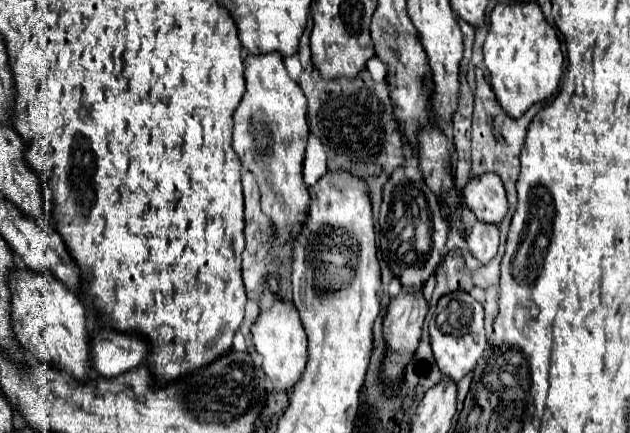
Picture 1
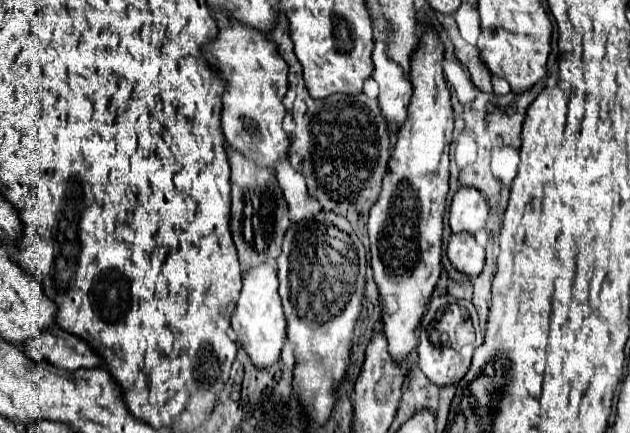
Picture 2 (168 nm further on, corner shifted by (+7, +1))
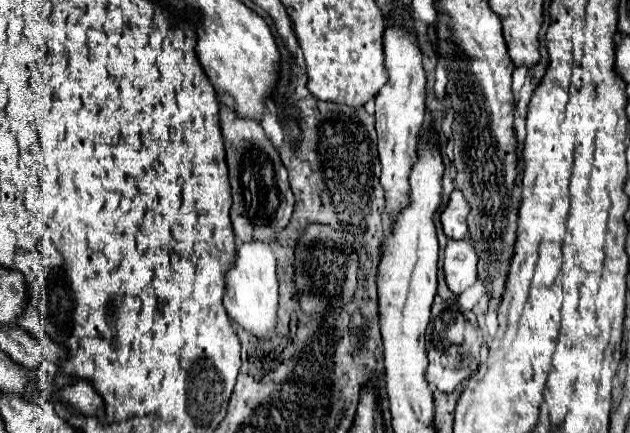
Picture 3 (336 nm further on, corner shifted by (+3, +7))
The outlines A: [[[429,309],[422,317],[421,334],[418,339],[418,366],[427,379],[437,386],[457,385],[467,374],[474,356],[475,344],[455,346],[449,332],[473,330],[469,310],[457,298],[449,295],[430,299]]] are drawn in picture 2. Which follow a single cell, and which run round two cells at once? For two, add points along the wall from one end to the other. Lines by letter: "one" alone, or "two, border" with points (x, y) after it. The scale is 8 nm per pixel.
A: one

